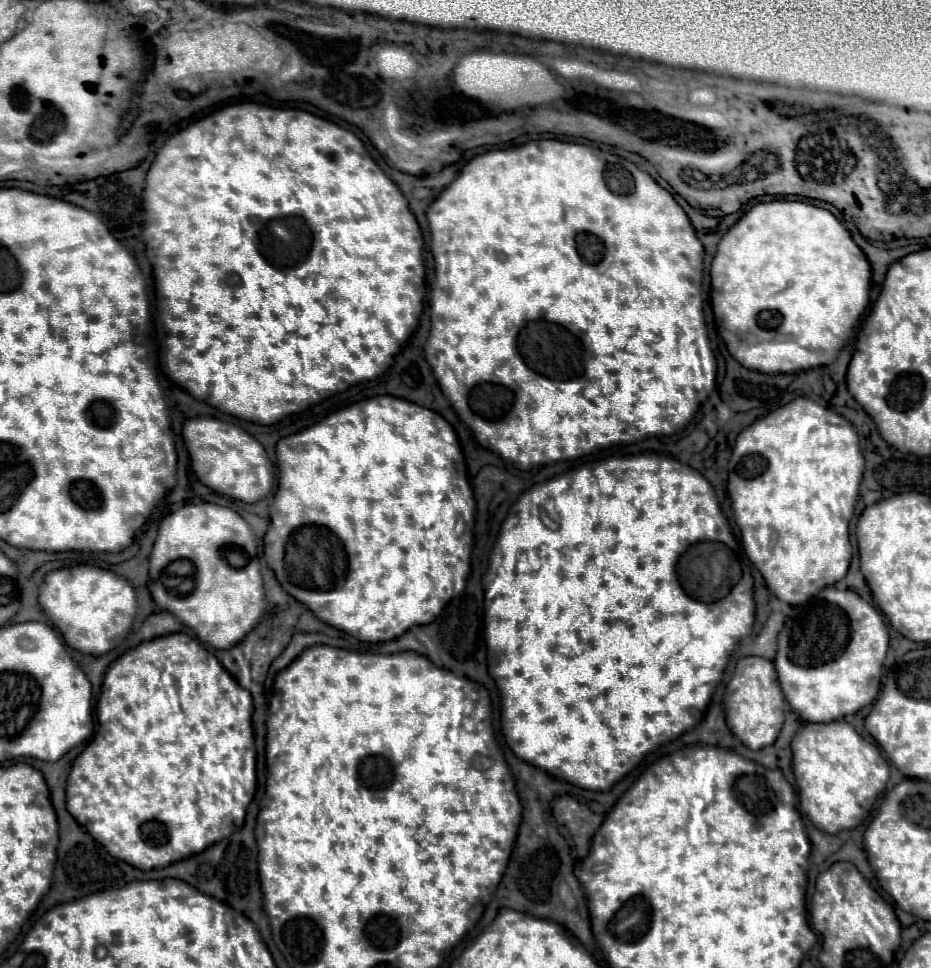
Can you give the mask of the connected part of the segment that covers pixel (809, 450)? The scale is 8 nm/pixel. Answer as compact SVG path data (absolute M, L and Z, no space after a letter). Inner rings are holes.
M798 397L780 409L768 412L738 435L728 471L728 495L732 499L734 519L742 531L746 555L760 569L768 589L780 601L790 605L802 603L820 589L846 577L852 559L848 523L858 501L864 473L858 433L848 419L806 397Z

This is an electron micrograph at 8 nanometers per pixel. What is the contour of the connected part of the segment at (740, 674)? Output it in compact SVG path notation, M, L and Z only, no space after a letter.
M744 657L738 661L724 697L726 723L730 731L750 749L762 749L776 741L784 723L784 693L780 691L774 663L764 657Z

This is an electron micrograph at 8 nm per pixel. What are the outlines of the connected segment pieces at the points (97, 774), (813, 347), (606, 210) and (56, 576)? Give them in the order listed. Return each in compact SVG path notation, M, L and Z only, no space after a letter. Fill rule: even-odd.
M174 633L156 637L152 641L140 643L136 649L130 649L122 657L118 657L106 671L104 683L102 683L102 695L96 705L98 711L98 731L92 743L76 757L72 771L68 775L66 783L66 807L70 815L100 843L104 849L132 867L138 869L156 869L156 867L168 867L170 863L182 861L190 855L196 855L210 847L212 843L218 843L227 838L236 829L244 825L246 809L252 801L256 791L256 754L254 750L254 733L252 730L252 697L250 693L240 687L234 677L220 665L220 661L202 647L196 639L192 639L186 633Z
M770 201L770 203L758 203L754 205L734 227L728 229L728 233L720 239L718 251L712 259L711 276L711 305L715 317L716 327L719 335L726 341L726 347L730 355L752 371L762 373L796 373L802 369L814 369L820 365L828 365L836 359L838 351L844 347L846 339L850 337L854 325L858 323L860 315L868 307L870 301L870 263L862 249L852 241L846 227L826 209L820 209L806 201Z
M556 139L530 141L522 147L512 147L506 151L488 151L474 157L442 191L442 195L430 205L427 220L424 255L426 260L433 257L434 266L425 260L431 326L424 355L436 381L440 383L442 393L448 399L452 397L454 411L470 427L476 441L484 449L498 453L502 459L516 465L532 467L578 459L594 453L600 447L620 445L620 441L636 443L650 435L672 435L692 419L715 388L716 363L706 331L703 299L700 297L704 247L698 241L690 219L674 197L634 163L590 145ZM588 387L594 387L594 391L602 395L586 393Z
M78 565L50 571L44 577L40 585L40 607L68 647L86 655L104 655L118 647L128 635L136 613L136 597L124 577L106 569Z

